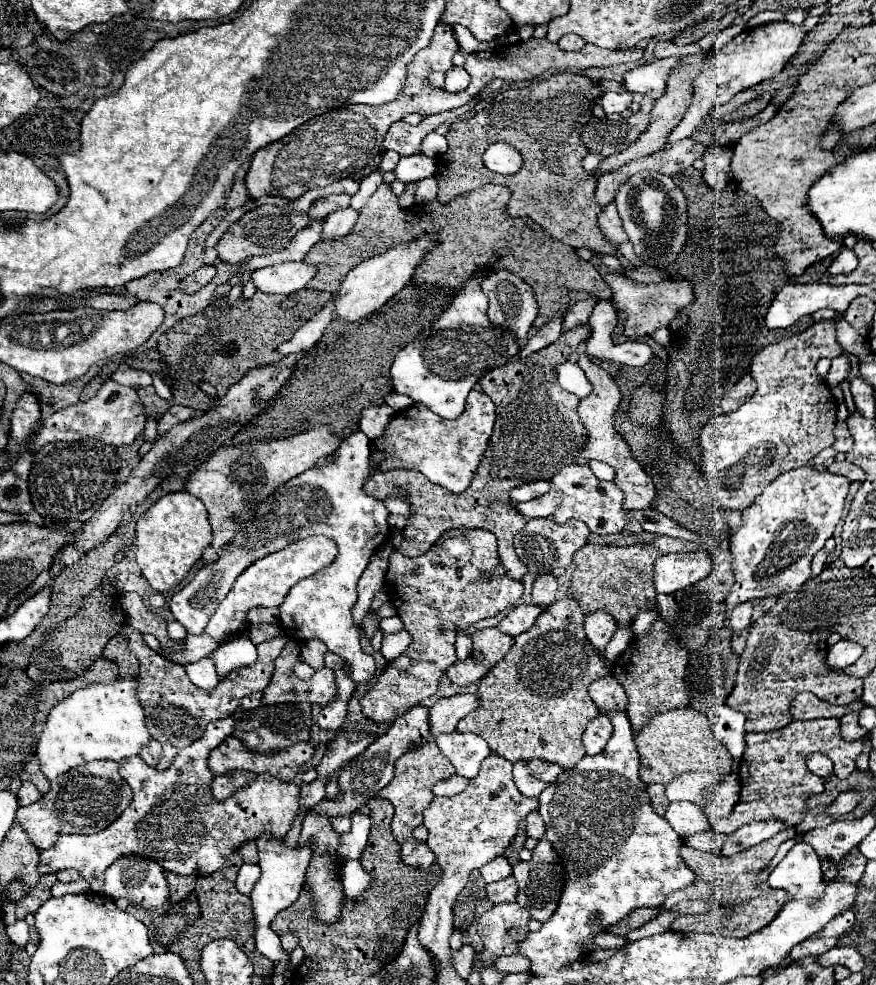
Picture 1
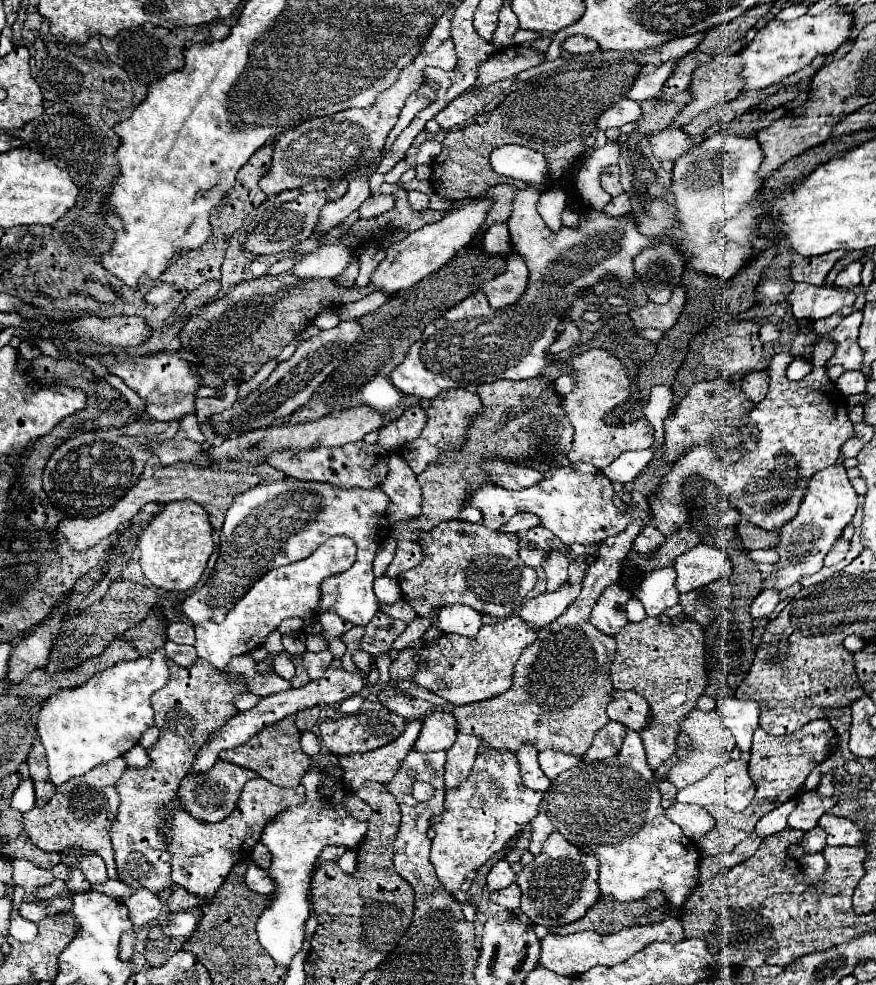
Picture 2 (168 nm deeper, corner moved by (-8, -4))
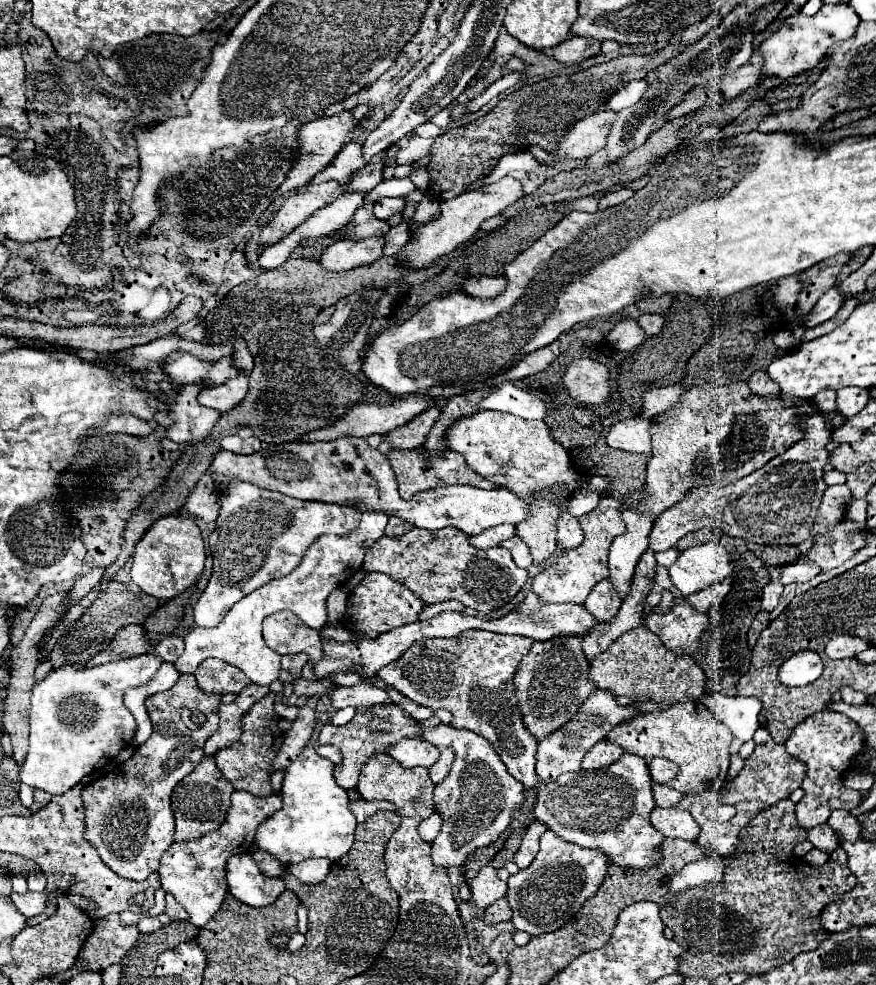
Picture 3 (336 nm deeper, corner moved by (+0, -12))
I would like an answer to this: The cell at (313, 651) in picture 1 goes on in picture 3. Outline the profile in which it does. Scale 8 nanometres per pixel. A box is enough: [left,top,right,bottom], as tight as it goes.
[327,586,347,624]

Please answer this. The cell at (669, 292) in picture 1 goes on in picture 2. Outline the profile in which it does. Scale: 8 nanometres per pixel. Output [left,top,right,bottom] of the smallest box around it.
[629,286,685,328]

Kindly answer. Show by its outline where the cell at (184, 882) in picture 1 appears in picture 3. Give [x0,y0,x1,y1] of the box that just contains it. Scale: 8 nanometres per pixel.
[165,894,189,920]

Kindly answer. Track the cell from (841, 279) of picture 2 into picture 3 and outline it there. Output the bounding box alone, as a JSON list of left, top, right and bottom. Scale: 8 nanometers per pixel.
[803,286,845,328]

